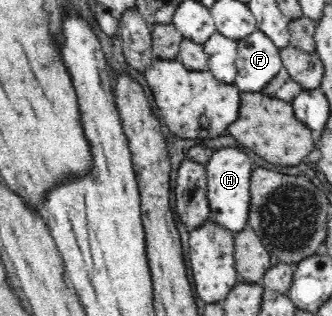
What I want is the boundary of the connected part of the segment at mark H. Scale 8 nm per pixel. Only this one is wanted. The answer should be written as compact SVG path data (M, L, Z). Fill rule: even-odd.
M218 149L206 163L207 197L210 217L221 227L233 234L248 227L250 210L250 179L254 168L253 160L239 149Z

